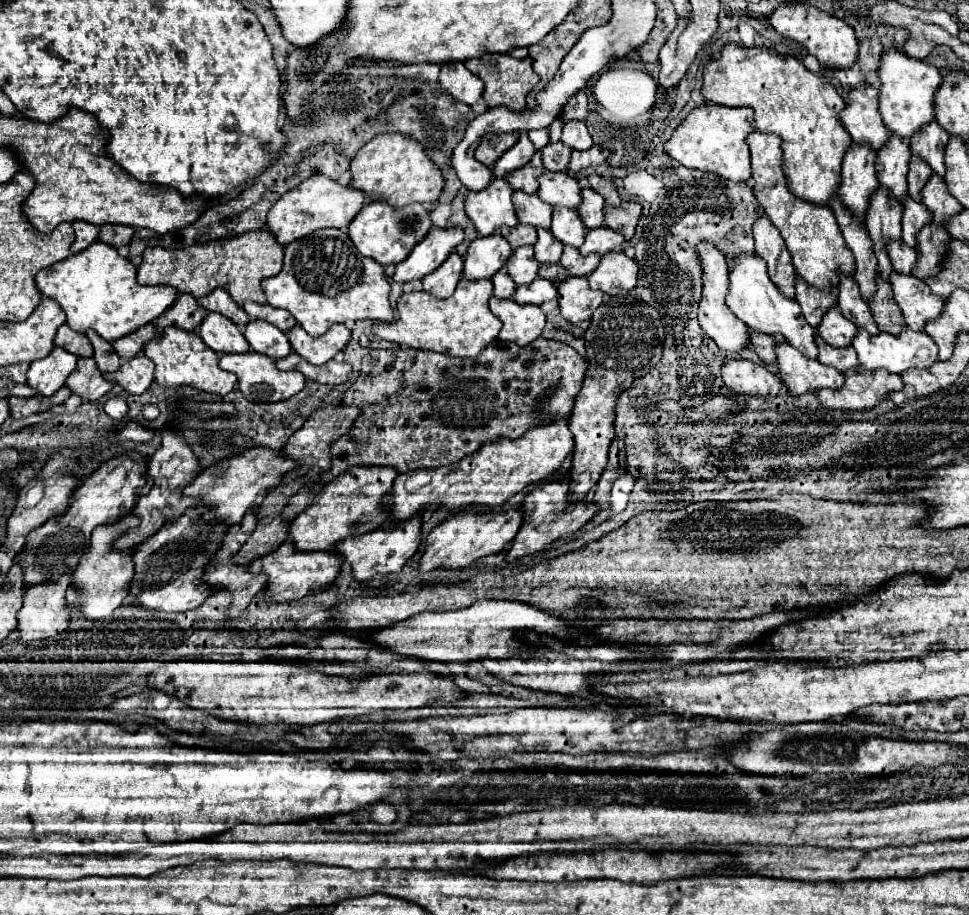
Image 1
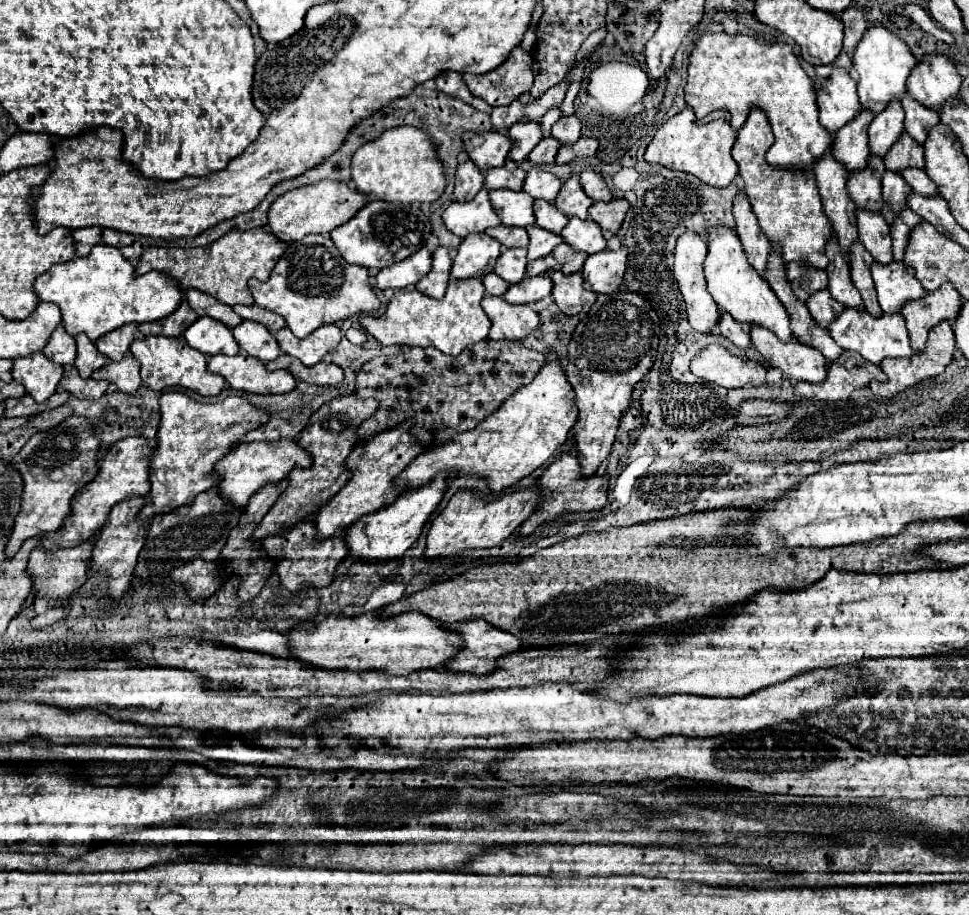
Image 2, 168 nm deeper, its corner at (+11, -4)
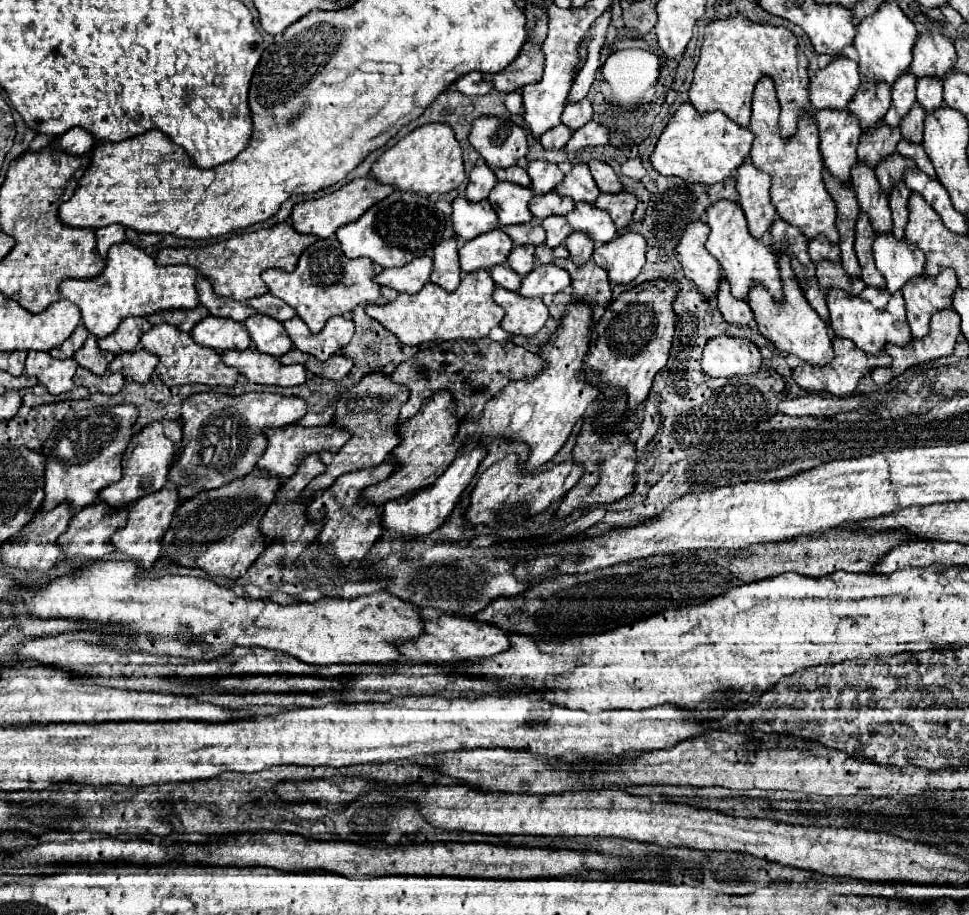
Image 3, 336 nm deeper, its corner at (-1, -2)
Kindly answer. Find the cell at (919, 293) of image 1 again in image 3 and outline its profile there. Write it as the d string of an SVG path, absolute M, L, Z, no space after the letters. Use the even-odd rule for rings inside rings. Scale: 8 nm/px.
M891 233L877 235L873 243L877 269L887 281L887 293L897 293L905 283L925 275L925 255L907 239L897 241Z

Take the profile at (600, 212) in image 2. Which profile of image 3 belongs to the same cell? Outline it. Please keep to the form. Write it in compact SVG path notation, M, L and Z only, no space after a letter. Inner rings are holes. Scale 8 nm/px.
M625 191L623 193L617 193L617 195L601 193L599 199L595 201L595 207L607 211L619 231L625 229L627 223L631 221L633 211L635 211L635 205L637 205L637 197L631 195L631 193L625 193Z

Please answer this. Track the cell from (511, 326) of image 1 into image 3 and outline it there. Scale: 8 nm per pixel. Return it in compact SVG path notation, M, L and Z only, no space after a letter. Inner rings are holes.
M497 287L493 293L493 299L497 305L505 309L505 317L501 321L501 327L509 335L535 335L547 321L547 307L545 303L537 299L521 297L515 291L507 291L503 287Z

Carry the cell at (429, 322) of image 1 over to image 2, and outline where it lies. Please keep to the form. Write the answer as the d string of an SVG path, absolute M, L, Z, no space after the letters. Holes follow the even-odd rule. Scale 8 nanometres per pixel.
M451 279L443 299L427 297L419 291L395 291L383 315L361 315L361 327L371 333L381 345L411 345L435 347L447 355L459 355L467 345L487 339L491 321L481 309L485 287L481 279Z

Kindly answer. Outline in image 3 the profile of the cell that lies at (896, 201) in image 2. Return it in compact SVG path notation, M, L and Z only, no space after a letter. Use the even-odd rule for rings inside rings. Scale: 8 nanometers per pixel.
M899 153L889 155L889 157L875 169L875 175L877 175L877 179L879 179L881 189L889 195L891 189L893 189L897 183L903 181L905 173L907 173L911 167L915 167L911 159L905 159L905 157L901 157Z

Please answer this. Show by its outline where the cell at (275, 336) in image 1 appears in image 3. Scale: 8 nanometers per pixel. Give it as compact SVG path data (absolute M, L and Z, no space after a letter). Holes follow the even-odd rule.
M253 315L243 323L251 335L251 341L261 353L281 357L293 349L293 343L283 329L281 321L275 321L267 315Z

